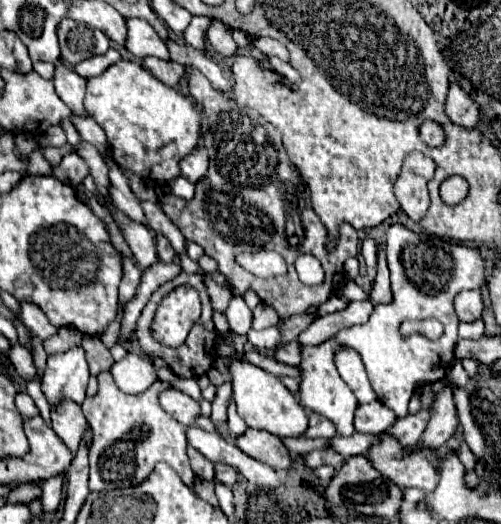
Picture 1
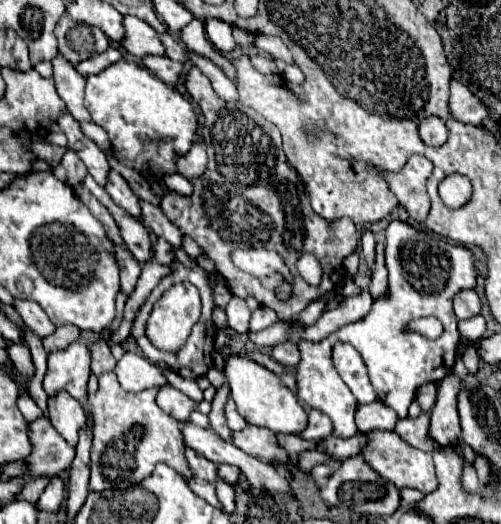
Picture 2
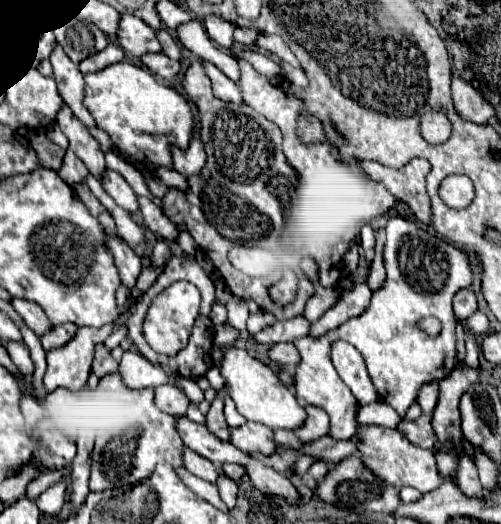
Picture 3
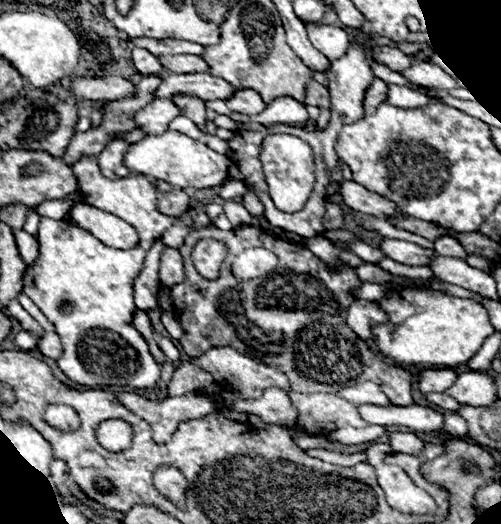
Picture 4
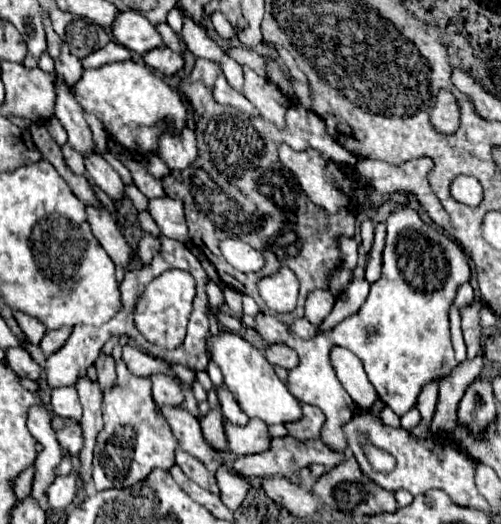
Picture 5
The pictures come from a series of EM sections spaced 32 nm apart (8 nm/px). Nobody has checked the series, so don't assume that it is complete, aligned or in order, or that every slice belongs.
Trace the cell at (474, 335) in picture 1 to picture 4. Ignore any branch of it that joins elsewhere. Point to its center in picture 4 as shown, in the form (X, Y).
(24, 340)

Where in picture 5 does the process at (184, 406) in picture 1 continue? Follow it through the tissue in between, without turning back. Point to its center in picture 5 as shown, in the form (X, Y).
(165, 391)

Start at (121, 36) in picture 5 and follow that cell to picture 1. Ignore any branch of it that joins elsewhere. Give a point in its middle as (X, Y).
(141, 42)

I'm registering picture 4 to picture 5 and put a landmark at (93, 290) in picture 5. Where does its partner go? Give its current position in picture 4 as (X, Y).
(366, 155)

